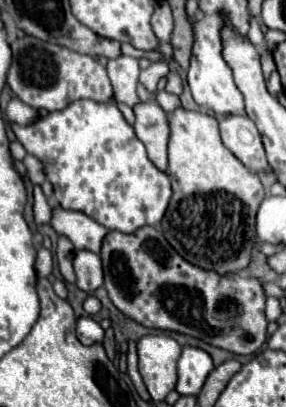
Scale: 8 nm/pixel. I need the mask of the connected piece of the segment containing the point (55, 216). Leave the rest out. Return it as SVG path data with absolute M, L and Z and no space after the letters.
M60 205L52 207L50 225L54 227L54 231L58 235L68 237L78 251L88 249L88 251L98 253L100 243L102 243L104 235L108 233L106 227L100 227L100 223L96 223L94 219L88 219L88 215L84 215L80 211L68 211Z

